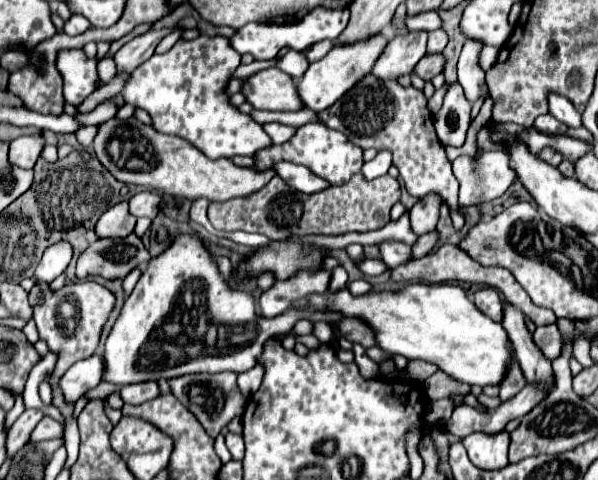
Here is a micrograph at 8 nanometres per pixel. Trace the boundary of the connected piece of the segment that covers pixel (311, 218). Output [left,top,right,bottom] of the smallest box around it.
[208,174,400,240]

